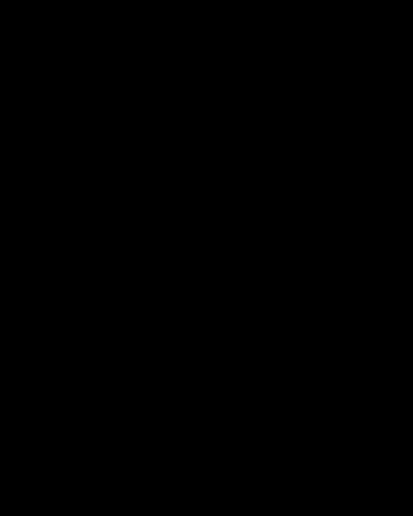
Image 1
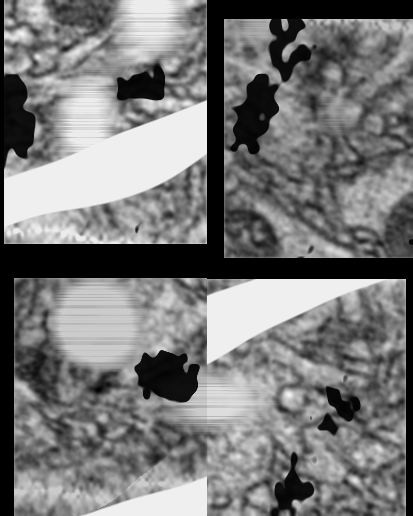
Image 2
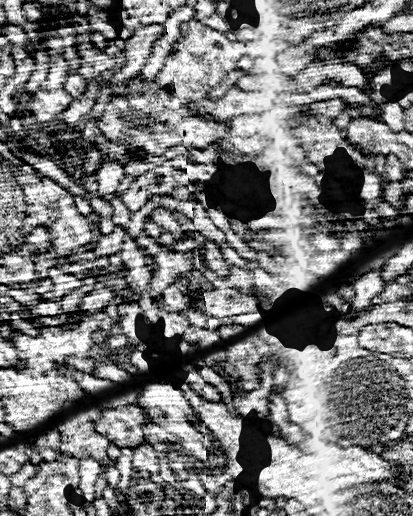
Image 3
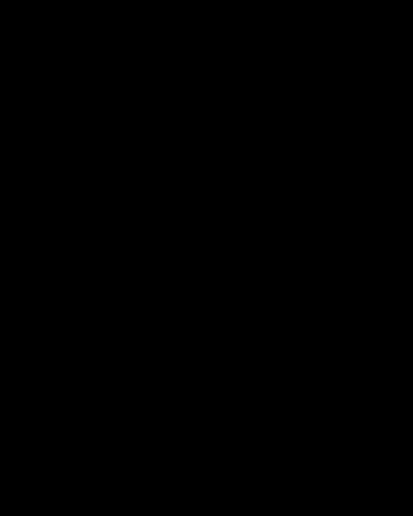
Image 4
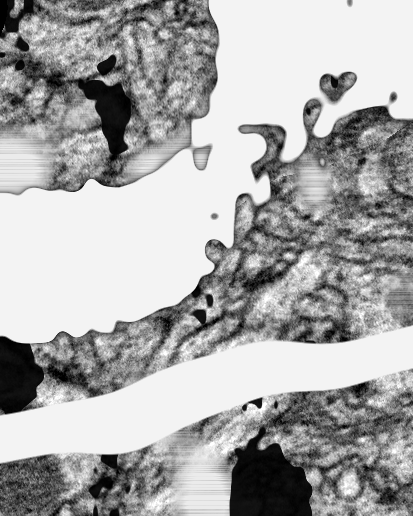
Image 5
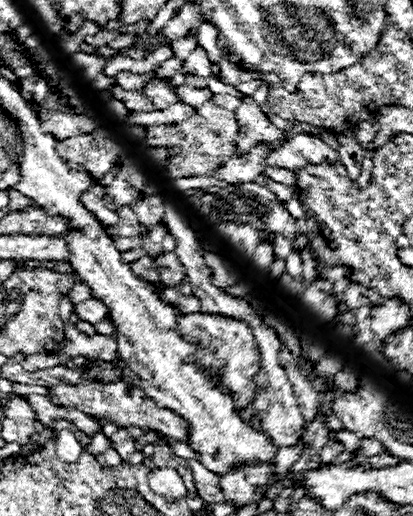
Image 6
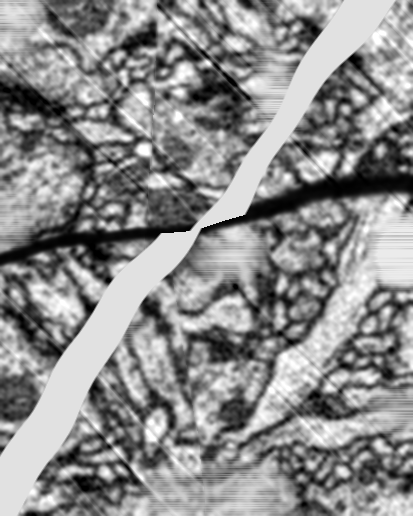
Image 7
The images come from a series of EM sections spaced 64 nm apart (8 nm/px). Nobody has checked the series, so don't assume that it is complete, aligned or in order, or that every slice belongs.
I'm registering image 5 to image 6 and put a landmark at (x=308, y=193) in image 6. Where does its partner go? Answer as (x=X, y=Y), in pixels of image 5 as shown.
(x=102, y=161)

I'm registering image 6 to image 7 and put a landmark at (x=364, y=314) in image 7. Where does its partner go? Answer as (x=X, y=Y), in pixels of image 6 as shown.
(x=82, y=281)

